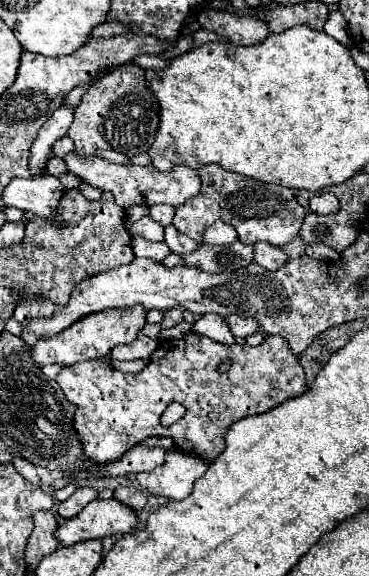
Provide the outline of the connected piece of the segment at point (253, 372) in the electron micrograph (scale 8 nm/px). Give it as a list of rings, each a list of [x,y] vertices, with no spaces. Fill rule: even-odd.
[[[187,333],[179,339],[165,339],[163,347],[159,347],[153,353],[153,361],[137,375],[121,373],[99,361],[83,361],[83,363],[75,363],[71,367],[63,367],[63,371],[57,375],[55,381],[63,389],[65,397],[77,407],[75,419],[73,419],[73,429],[83,447],[83,455],[93,463],[115,461],[123,453],[127,453],[133,445],[137,445],[153,435],[171,437],[183,453],[193,453],[207,461],[213,461],[217,455],[221,455],[225,451],[225,433],[229,431],[229,427],[235,421],[249,417],[249,415],[259,415],[259,413],[271,411],[273,407],[281,405],[283,401],[299,397],[307,391],[305,371],[297,359],[297,355],[293,355],[293,351],[285,343],[285,339],[281,339],[279,335],[267,335],[265,341],[257,347],[239,345],[239,343],[235,343],[233,347],[227,347],[209,337],[203,337],[197,333]],[[225,359],[233,359],[233,367],[227,373],[221,373],[219,365]],[[173,401],[183,403],[187,407],[187,413],[175,425],[163,427],[161,415],[167,409],[167,405]]]

